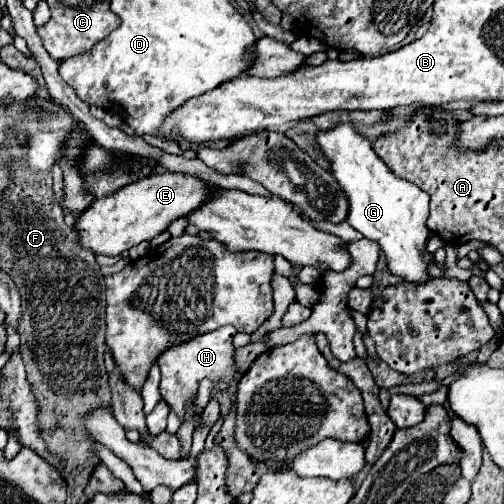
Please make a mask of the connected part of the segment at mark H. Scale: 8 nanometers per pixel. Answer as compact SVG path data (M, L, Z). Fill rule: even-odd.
M222 326L218 330L212 330L208 334L200 334L184 344L176 344L168 350L164 350L164 354L160 354L160 358L156 360L160 370L162 370L162 380L160 380L160 394L162 400L166 400L178 414L178 418L184 420L184 408L188 406L188 402L192 402L196 398L196 390L198 390L198 382L202 378L210 378L214 382L214 390L212 396L218 398L220 402L220 416L222 420L226 418L228 410L230 410L230 396L228 390L220 390L218 382L224 378L226 384L232 382L232 378L236 376L236 366L234 366L234 346L232 346L232 336L236 334L236 328L232 326Z

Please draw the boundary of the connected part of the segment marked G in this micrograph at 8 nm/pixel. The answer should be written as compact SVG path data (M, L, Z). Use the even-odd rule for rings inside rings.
M338 124L328 132L318 132L318 144L326 158L332 162L332 174L348 196L348 224L356 228L364 238L380 246L390 274L400 276L402 282L418 284L432 280L428 272L432 254L426 250L426 242L432 236L432 232L426 228L430 196L418 190L412 182L396 178L390 168L376 156L372 144L362 138L352 124Z

